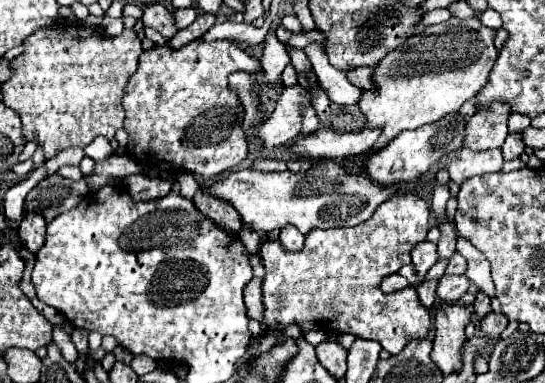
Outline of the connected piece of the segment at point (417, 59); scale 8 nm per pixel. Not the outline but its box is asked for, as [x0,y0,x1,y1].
[344,18,498,172]

